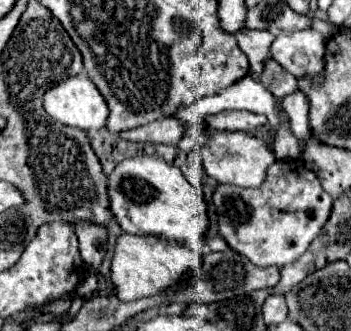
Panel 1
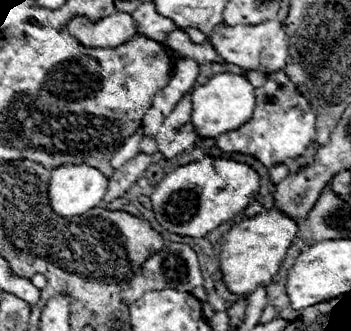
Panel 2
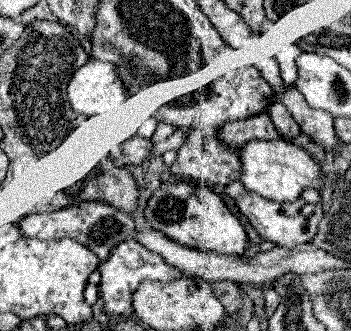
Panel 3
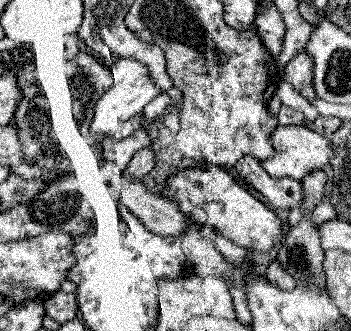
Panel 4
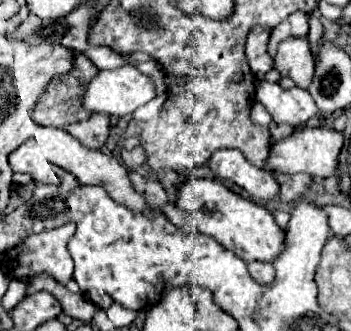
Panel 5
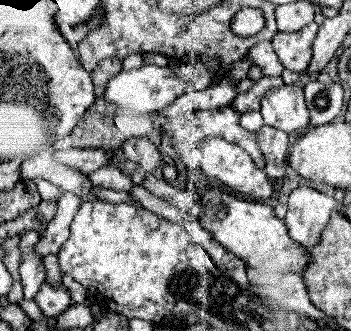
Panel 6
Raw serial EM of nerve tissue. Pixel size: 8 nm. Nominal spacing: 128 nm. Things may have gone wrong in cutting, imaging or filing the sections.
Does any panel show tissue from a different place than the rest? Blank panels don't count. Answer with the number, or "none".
none

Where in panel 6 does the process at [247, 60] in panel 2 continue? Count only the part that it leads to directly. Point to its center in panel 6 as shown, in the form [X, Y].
[294, 49]

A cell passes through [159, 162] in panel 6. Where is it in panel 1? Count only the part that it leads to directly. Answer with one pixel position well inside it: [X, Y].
[55, 167]

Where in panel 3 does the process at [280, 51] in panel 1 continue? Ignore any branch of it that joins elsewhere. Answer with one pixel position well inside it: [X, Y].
[327, 85]

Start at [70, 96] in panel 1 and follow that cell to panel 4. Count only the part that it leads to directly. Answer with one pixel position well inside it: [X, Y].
[125, 89]

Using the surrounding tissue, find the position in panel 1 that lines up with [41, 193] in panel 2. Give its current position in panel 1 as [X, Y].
[67, 82]

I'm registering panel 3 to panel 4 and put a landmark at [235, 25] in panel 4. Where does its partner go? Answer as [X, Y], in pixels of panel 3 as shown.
[221, 32]

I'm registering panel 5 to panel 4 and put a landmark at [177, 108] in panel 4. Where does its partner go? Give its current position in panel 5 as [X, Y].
[156, 111]

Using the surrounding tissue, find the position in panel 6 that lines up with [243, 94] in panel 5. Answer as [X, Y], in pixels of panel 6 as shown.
[242, 94]

